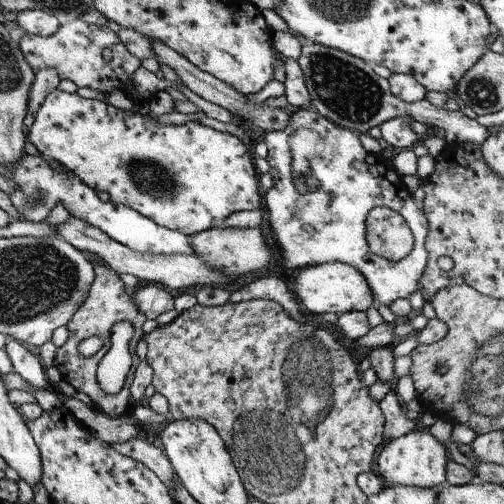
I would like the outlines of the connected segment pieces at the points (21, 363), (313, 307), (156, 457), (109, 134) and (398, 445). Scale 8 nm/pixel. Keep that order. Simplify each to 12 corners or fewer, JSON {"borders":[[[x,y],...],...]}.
{"borders":[[[16,339],[3,350],[12,370],[38,389],[49,388],[40,360]],[[349,264],[300,269],[291,291],[308,316],[376,306],[366,277]],[[134,437],[114,442],[120,454],[141,462],[167,486],[174,502],[176,480],[160,448]],[[54,89],[28,129],[193,237],[262,204],[230,133]],[[428,428],[384,443],[386,486],[440,488],[450,460]]]}

